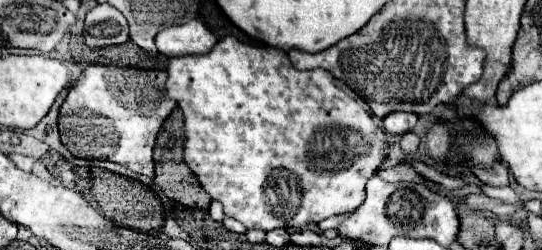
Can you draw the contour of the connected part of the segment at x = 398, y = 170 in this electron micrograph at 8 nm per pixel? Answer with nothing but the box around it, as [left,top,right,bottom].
[379,163,421,181]

